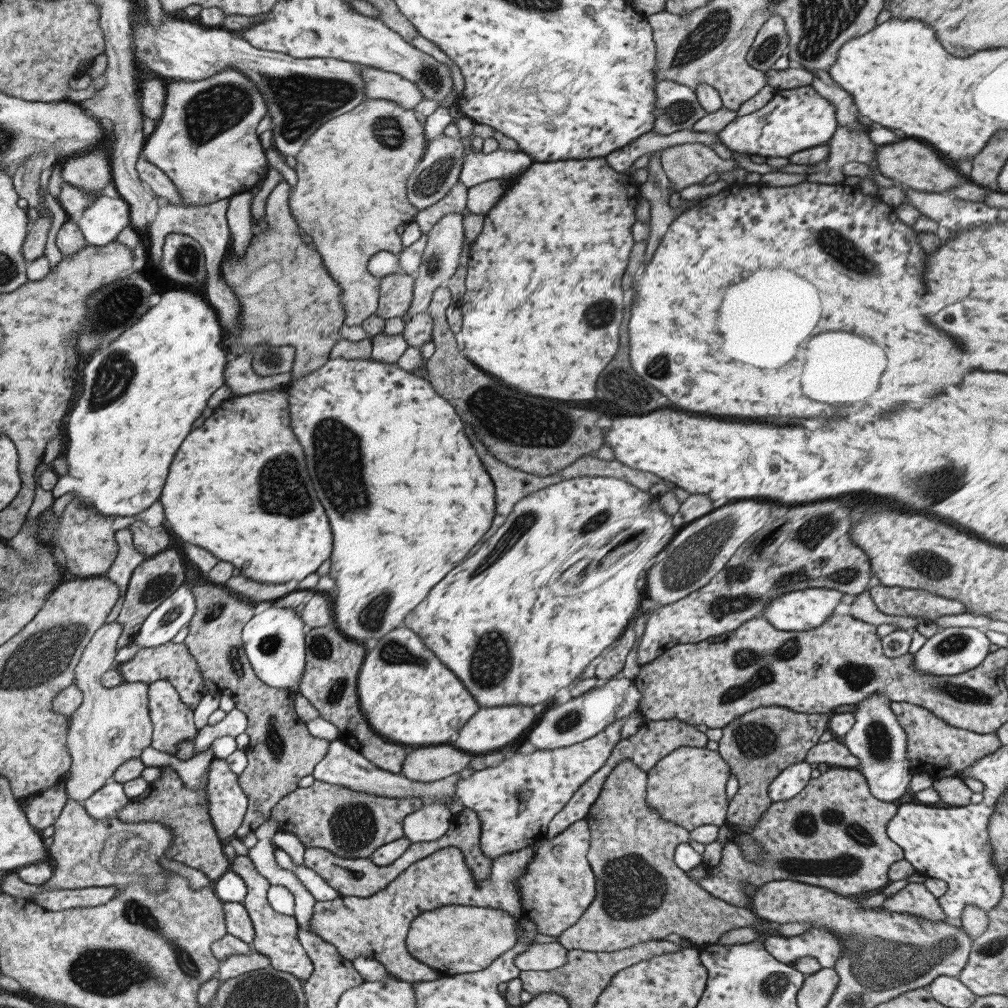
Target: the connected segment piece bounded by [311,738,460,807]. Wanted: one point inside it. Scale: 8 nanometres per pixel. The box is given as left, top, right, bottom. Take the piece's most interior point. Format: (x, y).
(342, 765)

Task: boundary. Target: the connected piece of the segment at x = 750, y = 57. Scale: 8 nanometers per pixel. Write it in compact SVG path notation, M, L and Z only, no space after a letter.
M776 14L758 31L747 54L747 61L756 70L767 71L774 62L789 52L788 33L784 19Z

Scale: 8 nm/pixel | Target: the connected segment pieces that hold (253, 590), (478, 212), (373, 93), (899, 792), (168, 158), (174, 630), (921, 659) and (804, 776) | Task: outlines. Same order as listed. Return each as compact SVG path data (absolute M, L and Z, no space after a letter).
M234 576L226 582L225 586L229 591L234 590L242 598L248 598L253 604L255 602L268 602L282 598L290 592L298 591L300 586L298 582L286 582L286 584L262 584L254 582L244 576Z
M492 179L470 188L467 197L467 207L476 219L483 217L505 191L505 179Z
M364 67L361 75L368 99L391 100L404 108L416 109L424 97L416 83L393 72Z
M882 693L868 695L857 705L853 714L853 727L841 738L845 747L860 759L858 770L867 778L874 798L882 802L898 802L906 790L910 779L916 773L907 758L907 736L892 710L892 699Z
M228 67L204 80L178 79L165 87L162 116L143 144L141 158L170 177L184 204L200 206L231 198L265 179L269 163L256 128L269 114L267 102L243 72Z
M182 584L146 617L134 643L150 649L171 642L182 628L189 626L195 612L194 595L188 585Z
M946 628L928 638L920 650L913 654L913 668L934 676L954 676L980 666L990 652L990 640L977 628Z
M805 760L785 768L768 787L772 802L780 802L796 796L810 779L813 769Z

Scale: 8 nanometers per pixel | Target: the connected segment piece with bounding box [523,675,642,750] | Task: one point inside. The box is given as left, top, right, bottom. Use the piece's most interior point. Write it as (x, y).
(579, 719)

